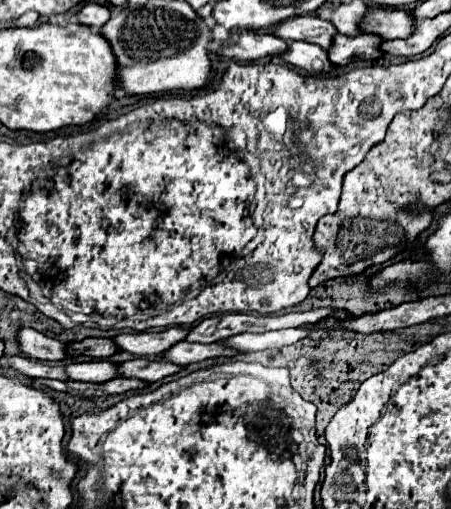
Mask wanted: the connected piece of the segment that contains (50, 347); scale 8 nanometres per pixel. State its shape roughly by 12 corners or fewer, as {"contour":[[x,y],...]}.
{"contour":[[20,329],[20,349],[40,361],[66,359],[66,343]]}

